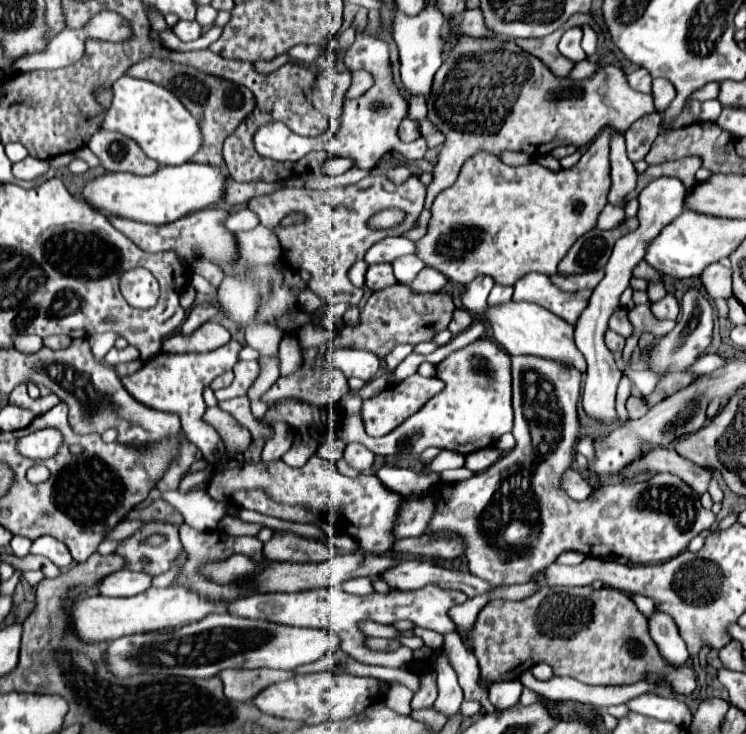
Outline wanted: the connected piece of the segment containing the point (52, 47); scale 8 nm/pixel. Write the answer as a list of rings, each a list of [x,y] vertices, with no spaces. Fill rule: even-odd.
[[[63,29],[55,39],[51,39],[49,47],[43,53],[31,53],[31,57],[23,57],[15,63],[17,71],[31,69],[61,69],[73,65],[83,55],[83,35],[81,29]]]

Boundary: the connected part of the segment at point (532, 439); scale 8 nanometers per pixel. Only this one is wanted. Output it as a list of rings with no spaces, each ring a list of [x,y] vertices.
[[[509,357],[513,375],[515,449],[467,481],[437,483],[425,493],[435,501],[433,521],[427,525],[425,533],[451,531],[461,537],[469,573],[491,585],[527,583],[531,573],[551,565],[563,551],[577,551],[587,557],[623,555],[633,563],[661,563],[677,557],[687,549],[693,537],[715,523],[715,515],[701,505],[699,495],[671,473],[657,473],[641,483],[603,484],[594,491],[590,501],[573,501],[559,489],[559,481],[579,439],[577,401],[581,397],[581,373],[571,369],[571,365],[559,365],[559,361],[547,361],[545,357]]]

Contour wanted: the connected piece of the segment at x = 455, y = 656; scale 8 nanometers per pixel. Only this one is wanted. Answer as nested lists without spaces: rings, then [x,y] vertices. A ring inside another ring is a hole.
[[[451,631],[449,635],[445,635],[443,649],[447,649],[447,657],[451,657],[451,663],[455,665],[455,673],[459,677],[459,685],[465,693],[465,699],[479,701],[487,713],[493,713],[495,707],[491,705],[487,691],[479,689],[479,683],[477,683],[477,679],[479,679],[477,659],[471,651],[467,651],[467,647],[463,645],[457,631]]]

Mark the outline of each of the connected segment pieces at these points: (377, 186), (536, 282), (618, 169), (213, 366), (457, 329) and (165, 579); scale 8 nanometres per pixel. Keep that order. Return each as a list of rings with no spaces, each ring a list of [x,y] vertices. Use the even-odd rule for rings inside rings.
[[[368,175],[355,185],[337,187],[333,191],[313,191],[313,189],[277,189],[271,195],[255,197],[249,201],[249,207],[259,215],[261,225],[273,227],[277,231],[277,237],[281,241],[281,247],[285,255],[291,259],[293,265],[299,269],[305,269],[311,273],[309,289],[319,295],[325,303],[325,307],[333,307],[341,301],[357,305],[363,297],[363,289],[357,289],[347,279],[349,267],[363,259],[367,249],[389,235],[401,235],[403,231],[409,231],[419,217],[419,199],[425,197],[425,187],[417,179],[417,175],[411,175],[403,185],[393,185],[385,177],[373,177]],[[383,209],[401,209],[405,211],[405,219],[391,229],[369,229],[367,221],[383,211]],[[301,213],[305,219],[303,223],[291,225],[291,227],[279,227],[279,221],[287,215]]]
[[[527,273],[515,283],[513,301],[531,301],[537,303],[551,313],[563,317],[567,323],[577,325],[581,311],[587,307],[591,297],[589,289],[581,289],[575,293],[563,293],[557,289],[547,275],[543,273]]]
[[[621,131],[611,133],[611,191],[609,201],[613,205],[625,205],[625,193],[635,189],[637,171],[625,153],[625,137]]]
[[[229,341],[221,345],[219,349],[213,349],[211,353],[157,353],[151,357],[137,373],[123,377],[125,389],[143,405],[159,409],[159,411],[169,411],[177,413],[181,417],[181,425],[185,431],[185,437],[195,443],[205,461],[217,463],[221,461],[225,453],[225,445],[215,429],[207,421],[203,421],[203,413],[207,409],[203,401],[203,389],[221,373],[231,371],[233,365],[237,363],[237,353],[241,351],[241,345],[237,341]]]
[[[455,309],[453,319],[451,319],[451,323],[449,323],[449,331],[451,331],[453,335],[459,335],[459,333],[463,333],[465,329],[469,329],[471,323],[473,323],[471,313],[467,313],[465,309]]]
[[[171,569],[171,571],[163,573],[161,577],[153,577],[151,585],[153,585],[153,587],[169,587],[169,585],[175,581],[177,575],[179,575],[179,569]]]

